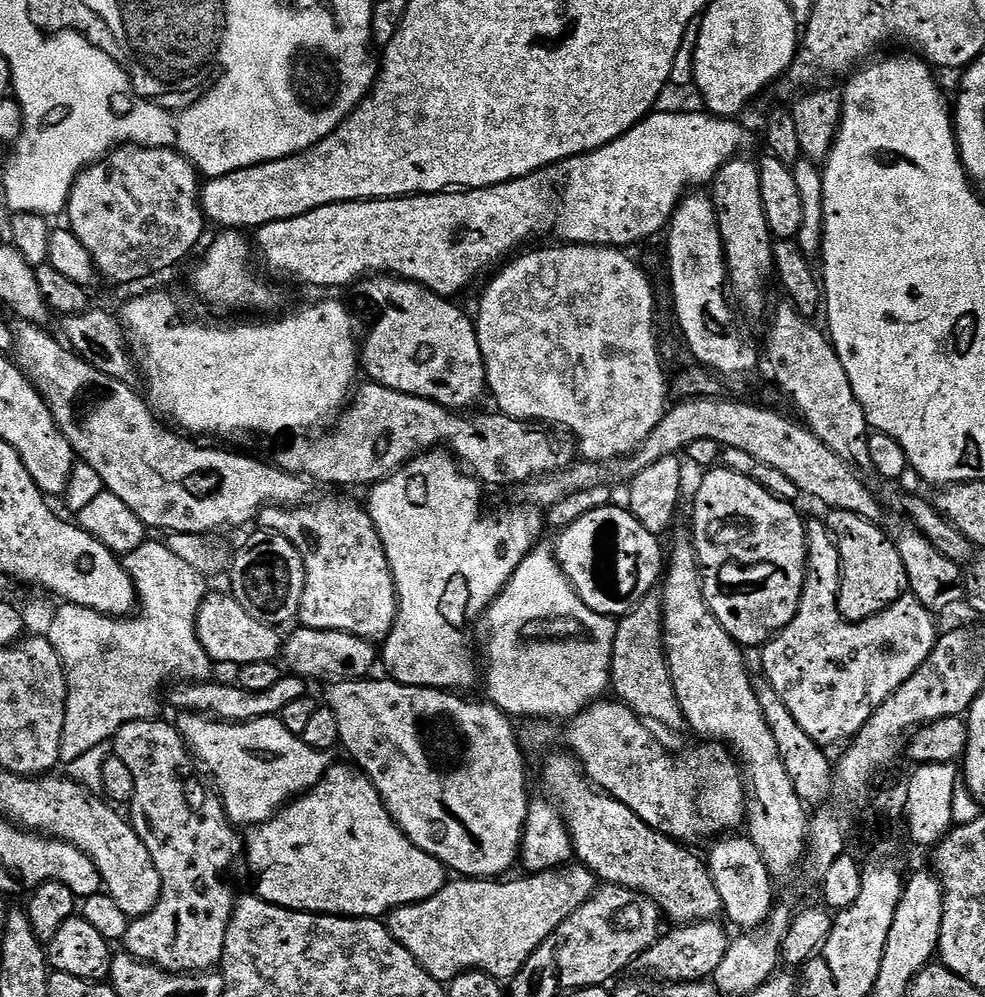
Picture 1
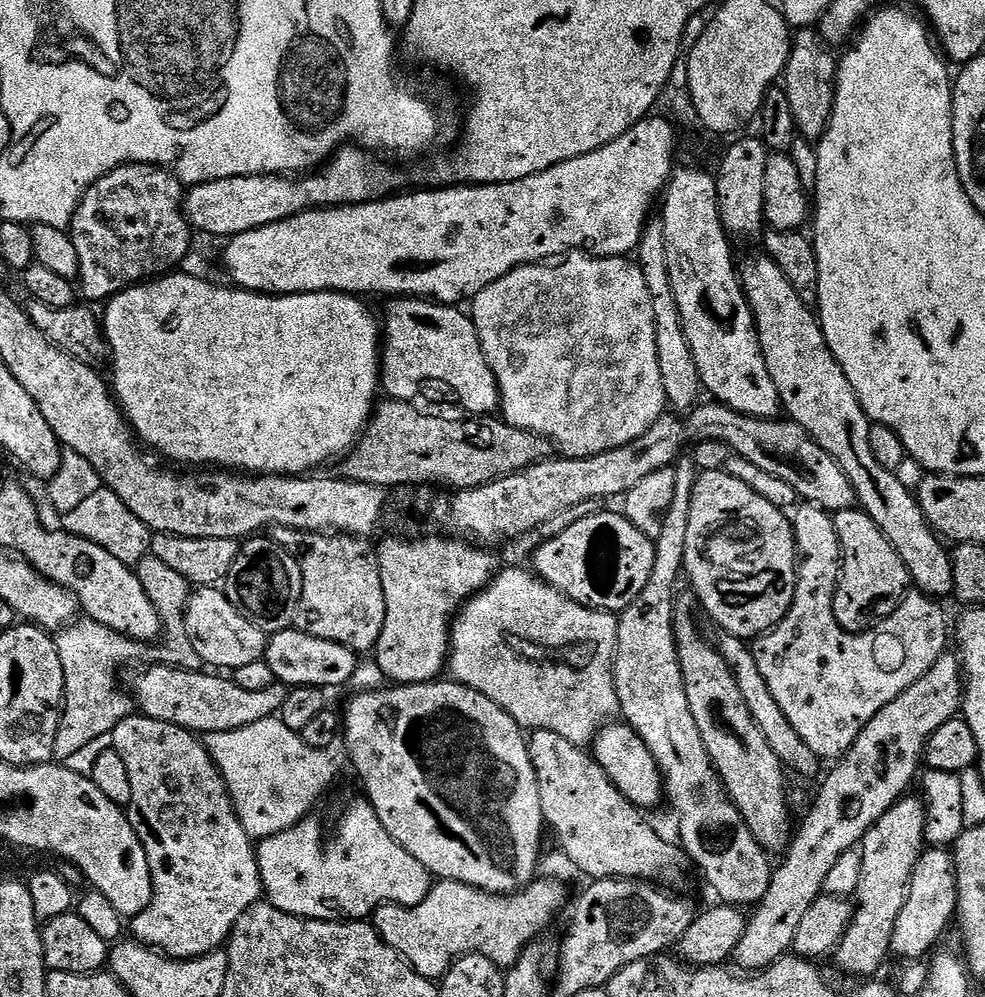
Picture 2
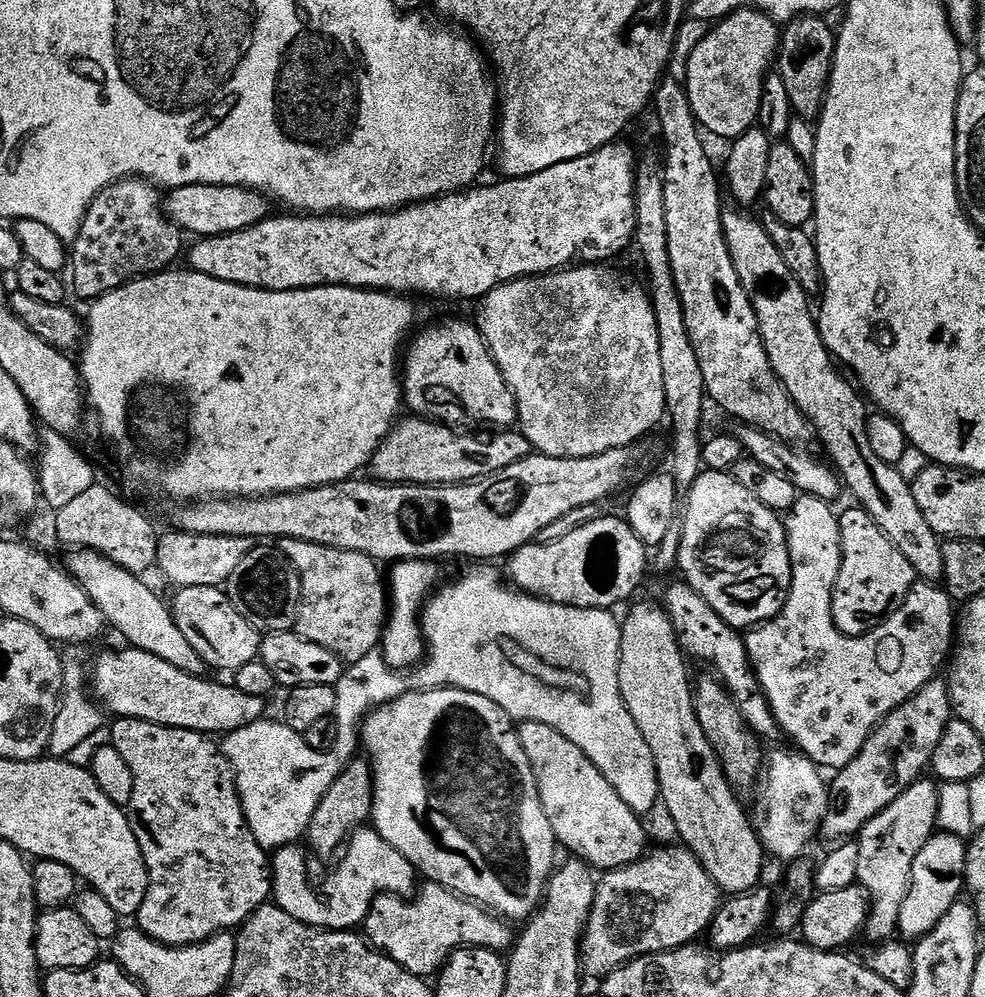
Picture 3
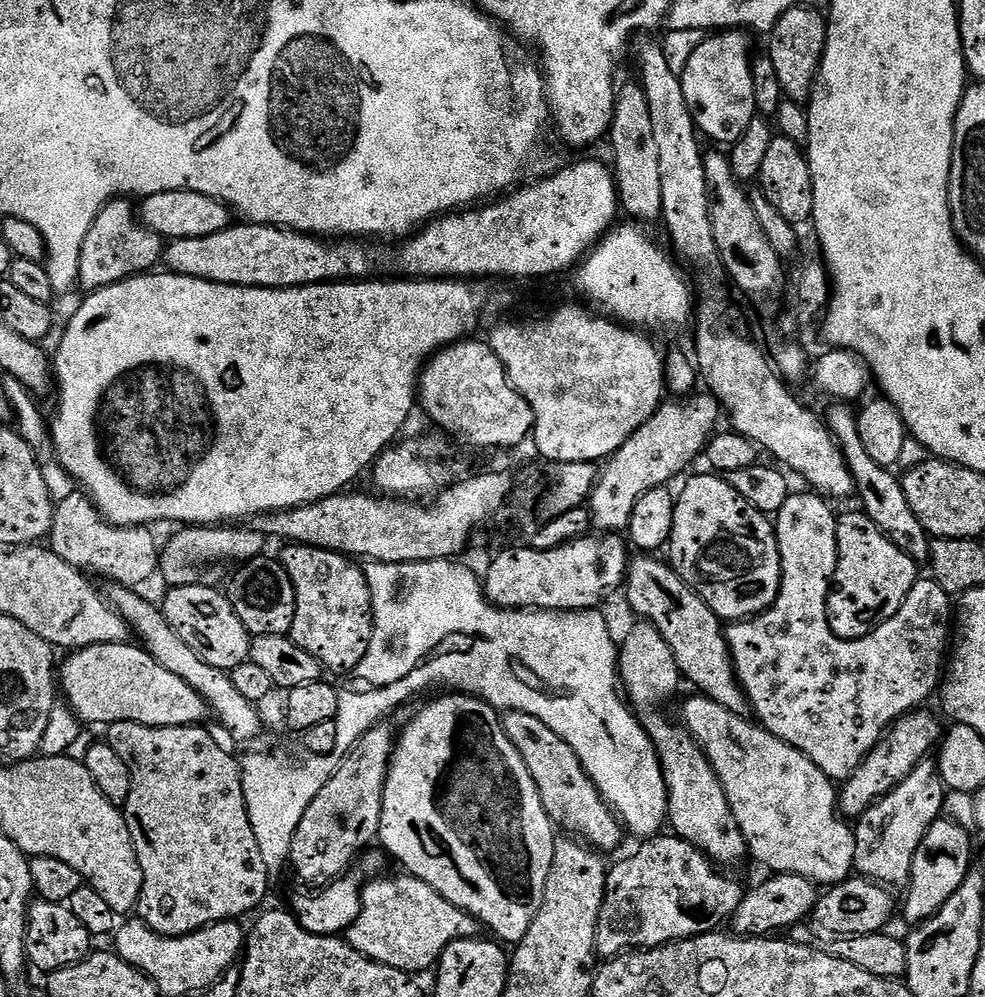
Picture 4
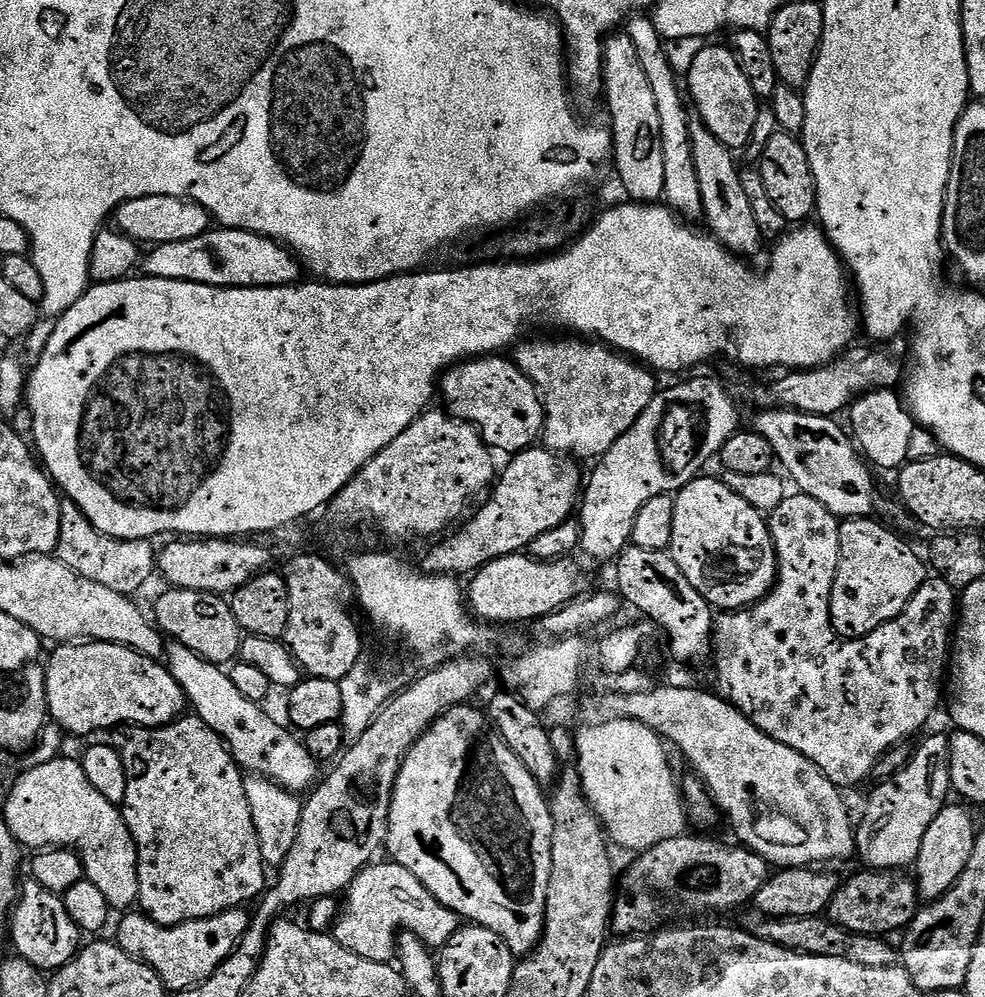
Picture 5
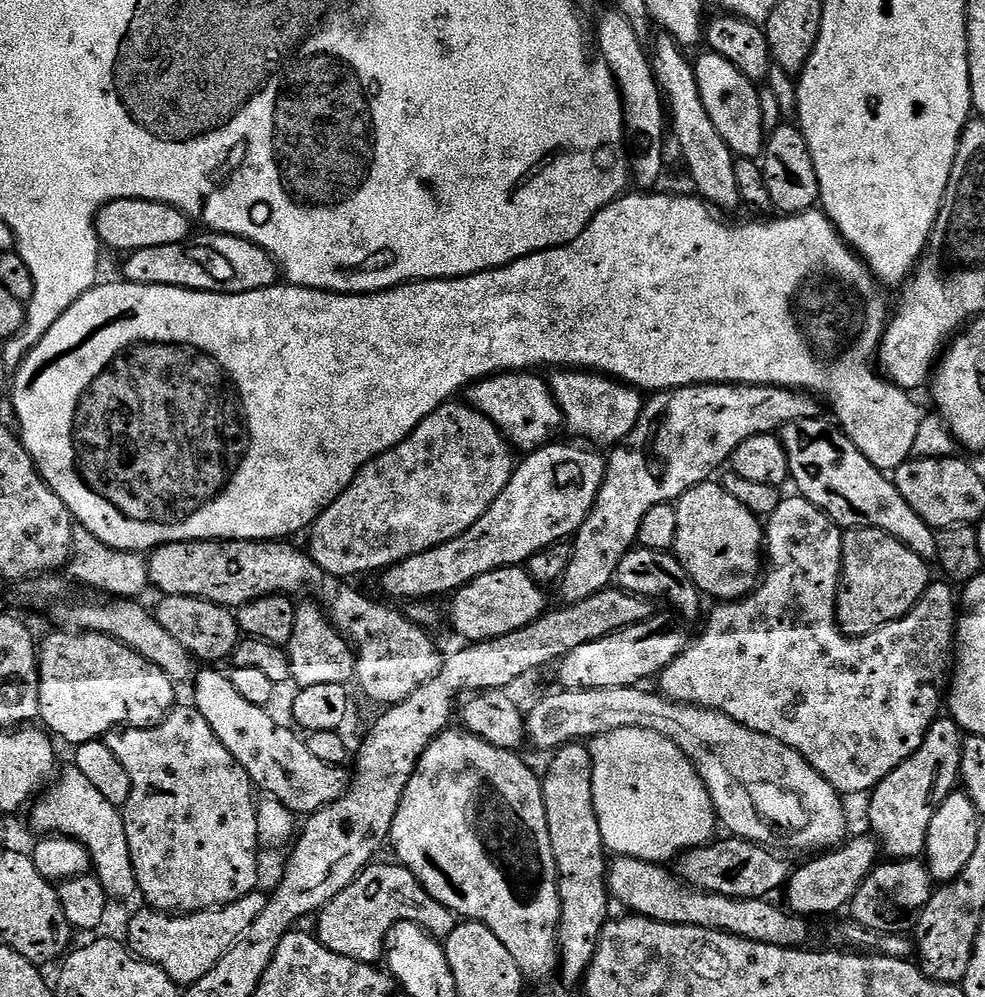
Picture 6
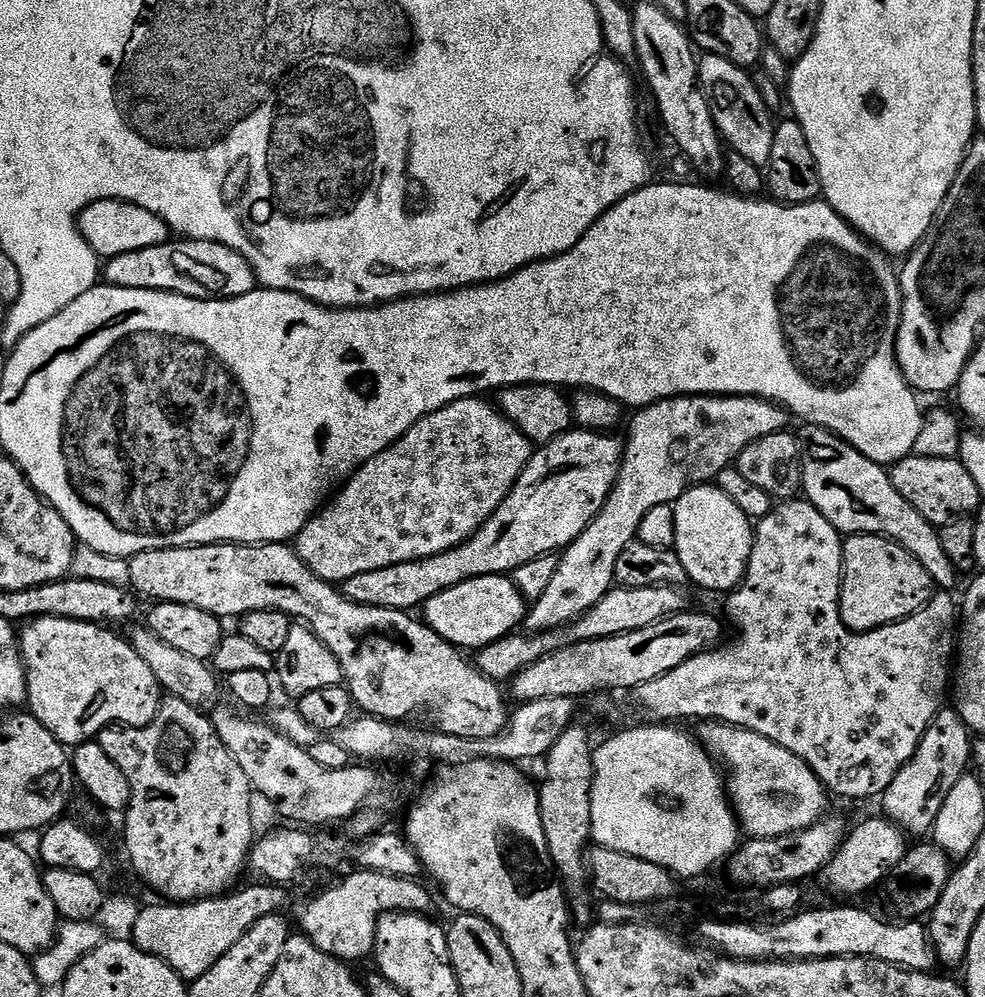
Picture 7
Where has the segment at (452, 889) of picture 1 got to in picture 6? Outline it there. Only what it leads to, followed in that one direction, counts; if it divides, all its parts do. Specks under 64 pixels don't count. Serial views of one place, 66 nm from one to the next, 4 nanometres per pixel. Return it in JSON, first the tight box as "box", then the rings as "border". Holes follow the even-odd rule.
{"box":[314,862,458,965],"border":[[[396,862],[380,863],[362,869],[358,878],[322,909],[314,927],[316,939],[324,943],[326,950],[363,964],[379,965],[384,960],[384,940],[398,922],[414,922],[437,938],[447,938],[458,923],[454,913],[434,899],[411,870]]]}

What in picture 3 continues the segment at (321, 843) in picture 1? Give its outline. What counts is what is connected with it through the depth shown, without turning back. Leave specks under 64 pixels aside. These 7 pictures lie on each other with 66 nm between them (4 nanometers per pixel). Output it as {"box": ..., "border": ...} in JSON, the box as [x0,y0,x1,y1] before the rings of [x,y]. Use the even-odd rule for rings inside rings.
{"box":[270,826,417,932],"border":[[[361,826],[352,833],[343,849],[344,857],[336,873],[317,892],[308,885],[308,864],[304,861],[305,849],[301,848],[296,844],[287,844],[284,848],[275,849],[270,860],[272,890],[276,907],[311,928],[330,932],[359,929],[370,906],[379,896],[408,898],[417,891],[416,867],[402,854],[398,854],[398,850],[394,850],[394,846],[390,846],[390,842],[386,842],[386,838],[382,838],[382,834],[378,834],[371,826]]]}

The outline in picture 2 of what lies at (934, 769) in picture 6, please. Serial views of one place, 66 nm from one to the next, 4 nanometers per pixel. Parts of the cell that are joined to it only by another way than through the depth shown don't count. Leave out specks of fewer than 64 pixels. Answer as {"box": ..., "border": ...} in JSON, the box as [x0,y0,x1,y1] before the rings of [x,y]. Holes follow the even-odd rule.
{"box":[834,795,926,978],"border":[[[905,795],[864,835],[858,851],[862,858],[862,879],[858,881],[858,890],[854,897],[855,911],[852,913],[852,925],[846,930],[842,942],[836,947],[834,960],[840,963],[844,972],[856,978],[872,978],[876,971],[890,960],[894,922],[906,906],[906,894],[912,877],[912,867],[920,860],[926,850],[924,827],[926,814],[924,802],[919,795]]]}

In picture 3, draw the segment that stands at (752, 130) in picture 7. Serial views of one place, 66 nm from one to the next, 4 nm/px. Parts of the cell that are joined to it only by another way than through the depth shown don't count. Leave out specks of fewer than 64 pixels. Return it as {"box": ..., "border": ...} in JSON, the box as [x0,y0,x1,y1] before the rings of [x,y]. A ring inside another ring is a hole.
{"box":[688,7,781,142],"border":[[[750,7],[731,12],[723,20],[713,23],[711,28],[712,32],[706,33],[693,46],[692,53],[688,56],[688,101],[692,113],[696,115],[696,123],[705,133],[713,132],[714,135],[721,136],[725,142],[731,142],[749,132],[759,121],[764,77],[773,67],[779,53],[781,29],[765,12]]]}

